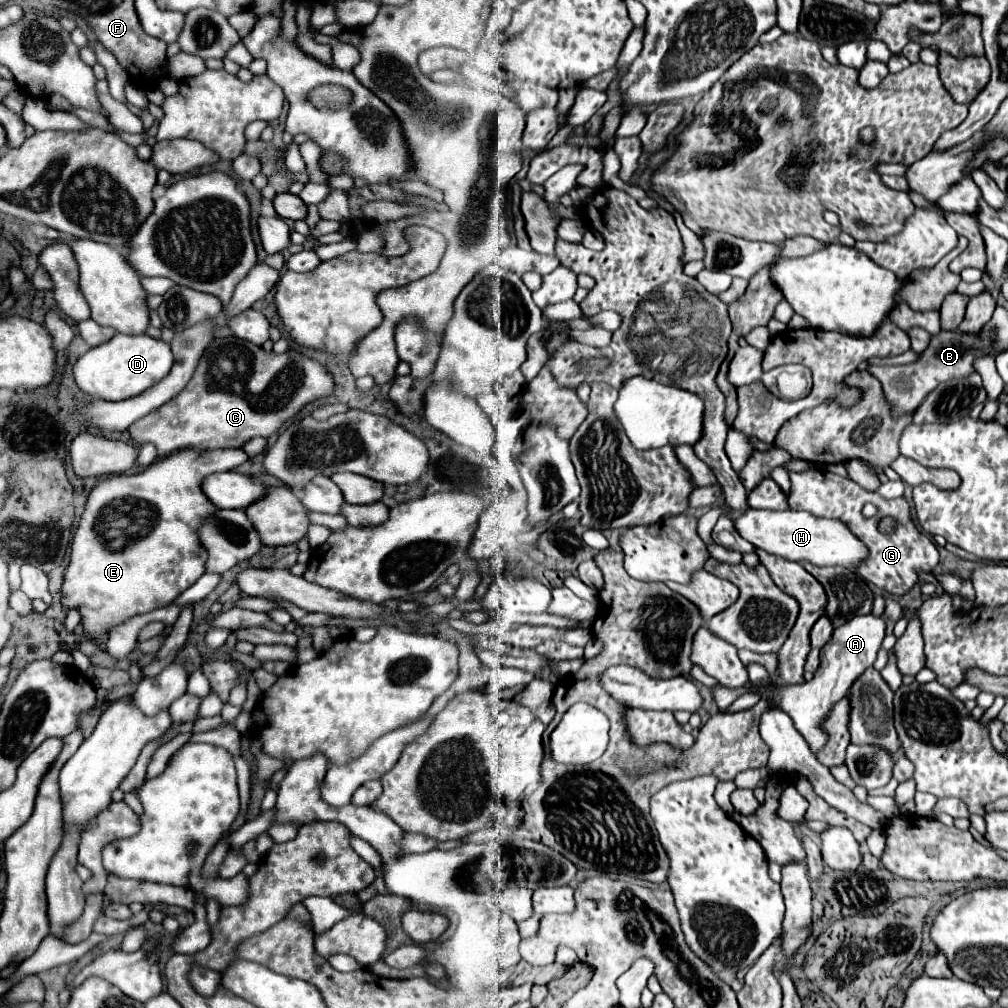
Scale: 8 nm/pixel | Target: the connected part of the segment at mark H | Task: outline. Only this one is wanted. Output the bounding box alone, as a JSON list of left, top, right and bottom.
[734,507,868,569]

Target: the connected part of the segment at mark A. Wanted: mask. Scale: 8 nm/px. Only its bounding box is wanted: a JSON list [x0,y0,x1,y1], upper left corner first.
[762,615,884,753]

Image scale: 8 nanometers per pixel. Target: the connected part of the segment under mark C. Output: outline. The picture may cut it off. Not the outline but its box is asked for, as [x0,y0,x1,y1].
[128,335,332,457]

